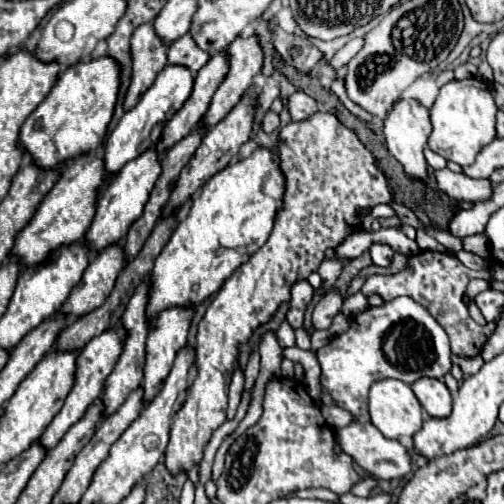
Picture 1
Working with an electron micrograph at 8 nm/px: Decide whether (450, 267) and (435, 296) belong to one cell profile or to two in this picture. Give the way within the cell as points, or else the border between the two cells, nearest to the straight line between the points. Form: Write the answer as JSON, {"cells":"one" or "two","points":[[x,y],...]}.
{"cells":"one","points":[[444,287]]}

